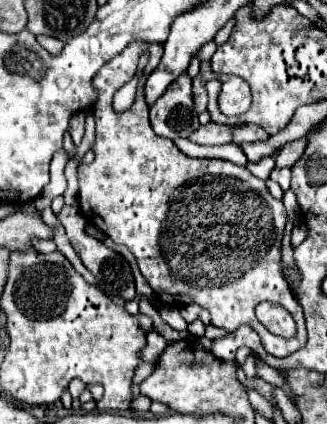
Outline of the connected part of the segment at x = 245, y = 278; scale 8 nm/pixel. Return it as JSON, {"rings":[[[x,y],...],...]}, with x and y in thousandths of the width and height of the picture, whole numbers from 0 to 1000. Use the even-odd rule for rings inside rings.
{"rings":[[[404,99],[373,118],[373,127],[349,132],[300,175],[287,175],[294,241],[287,241],[287,283],[294,283],[294,330],[281,340],[287,382],[239,392],[239,429],[245,429],[245,495],[287,533],[318,542],[330,561],[355,575],[379,575],[404,590],[422,613],[434,651],[465,675],[471,693],[508,717],[532,726],[575,722],[581,712],[612,717],[648,741],[648,764],[716,783],[728,769],[771,769],[795,797],[807,821],[844,840],[869,844],[936,811],[936,769],[917,717],[905,712],[869,646],[856,642],[862,608],[862,542],[875,528],[875,495],[862,472],[844,472],[807,425],[771,415],[746,392],[691,382],[691,377],[606,377],[563,368],[526,330],[489,325],[471,316],[453,283],[453,245],[440,226],[440,193],[453,175],[483,156],[495,137],[495,104],[471,99]],[[434,123],[459,123],[459,142],[428,179],[416,236],[398,259],[349,264],[343,222],[379,203],[416,170],[422,137]],[[795,712],[850,712],[869,722],[899,759],[905,788],[881,802],[862,792],[826,788],[783,750],[777,726]]]}

